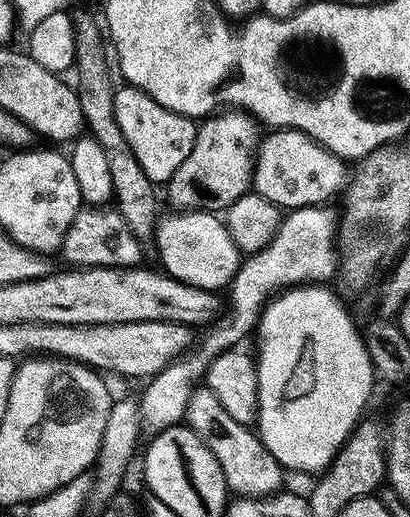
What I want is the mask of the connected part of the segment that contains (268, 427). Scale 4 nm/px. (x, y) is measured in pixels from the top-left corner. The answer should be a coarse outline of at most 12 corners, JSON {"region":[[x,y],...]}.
{"region":[[328,286],[256,323],[255,431],[319,474],[372,396],[372,359]]}

